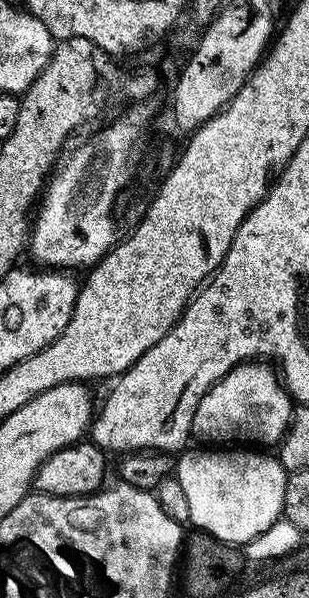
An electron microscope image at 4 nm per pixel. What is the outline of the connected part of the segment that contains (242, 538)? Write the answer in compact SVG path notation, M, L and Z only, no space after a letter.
M256 448L200 449L204 450L189 449L174 462L174 478L180 481L188 514L197 531L213 534L223 542L246 544L262 536L270 524L281 521L290 474L279 457L271 458L271 453Z

